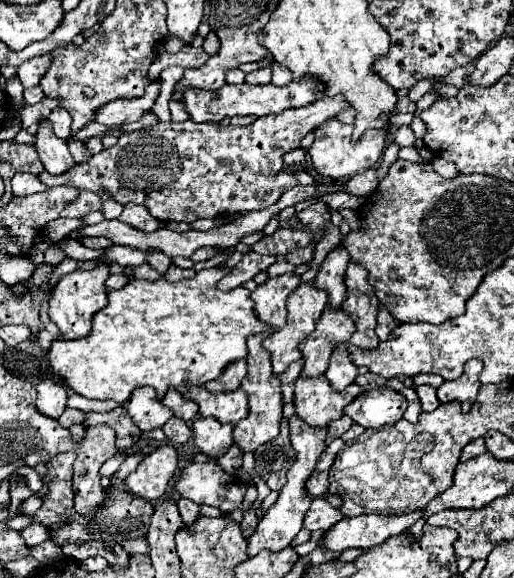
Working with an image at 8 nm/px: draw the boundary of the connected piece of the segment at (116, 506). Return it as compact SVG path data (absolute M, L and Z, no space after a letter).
M67 451L67 453L53 457L51 461L47 461L47 475L43 477L47 491L43 495L43 505L35 515L31 515L37 523L43 523L49 527L51 541L55 545L63 547L65 543L83 545L87 541L123 543L123 541L147 535L151 515L153 515L153 505L147 499L141 499L129 491L123 491L119 485L113 485L105 491L105 501L103 501L101 509L97 509L93 515L81 515L75 511L75 505L73 505L75 493L71 487L71 477L73 477L71 465L73 465L75 457L77 457L77 453Z

